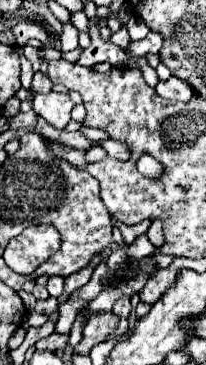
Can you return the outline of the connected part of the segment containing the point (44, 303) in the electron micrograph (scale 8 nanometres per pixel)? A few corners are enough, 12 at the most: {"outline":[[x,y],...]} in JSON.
{"outline":[[57,298],[37,300],[35,312],[51,316],[59,306]]}

